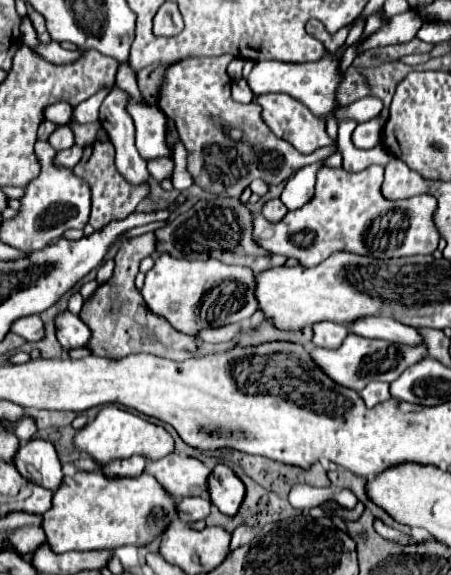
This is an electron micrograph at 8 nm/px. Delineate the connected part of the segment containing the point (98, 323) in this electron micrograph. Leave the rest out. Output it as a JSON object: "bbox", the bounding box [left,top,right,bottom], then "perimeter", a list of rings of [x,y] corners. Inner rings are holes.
{"bbox":[78,232,198,360],"perimeter":[[[152,232],[122,242],[114,258],[116,268],[114,268],[112,278],[100,284],[96,292],[84,300],[84,306],[78,316],[82,318],[82,322],[86,322],[86,326],[92,332],[90,342],[86,344],[86,348],[92,354],[116,358],[116,360],[128,354],[140,354],[140,352],[154,354],[154,356],[168,358],[168,360],[186,360],[186,358],[196,356],[198,340],[182,332],[176,332],[164,318],[158,318],[156,314],[152,314],[144,306],[144,300],[134,286],[134,278],[138,274],[140,262],[148,256],[154,256],[154,244],[156,244],[156,238]]]}

